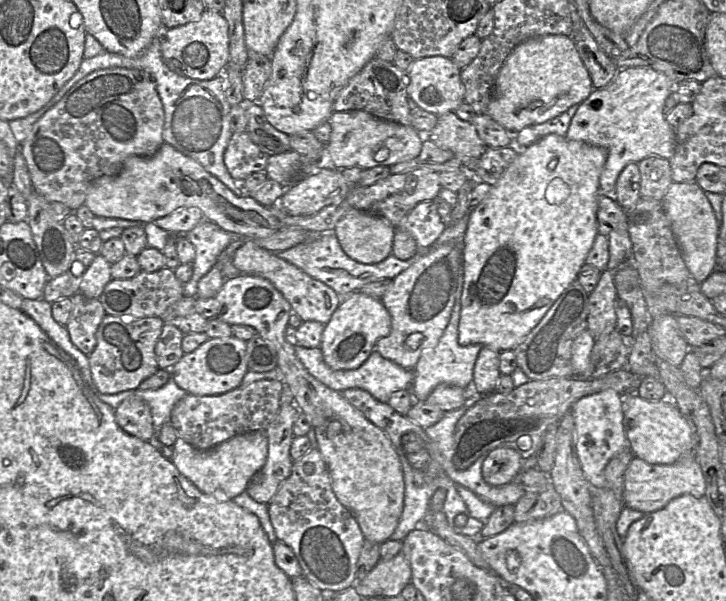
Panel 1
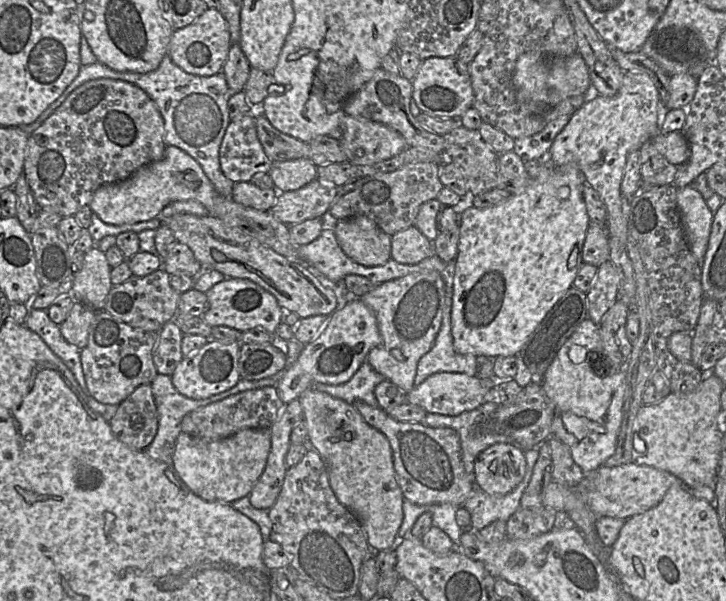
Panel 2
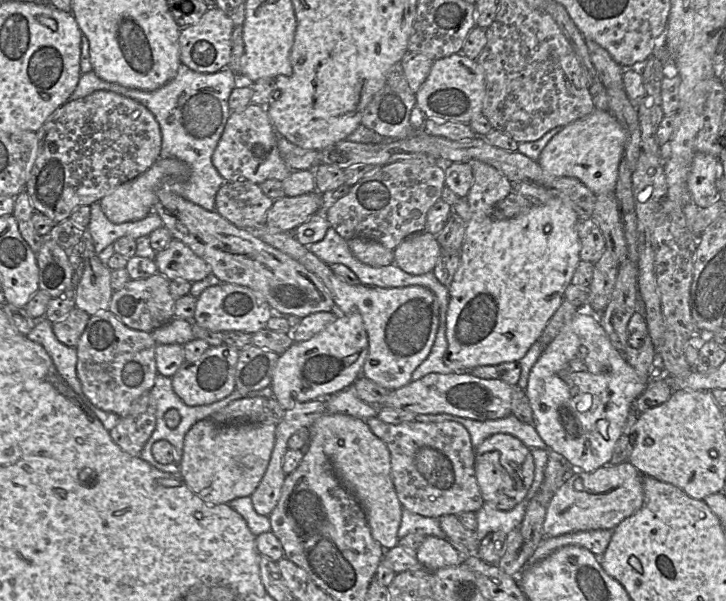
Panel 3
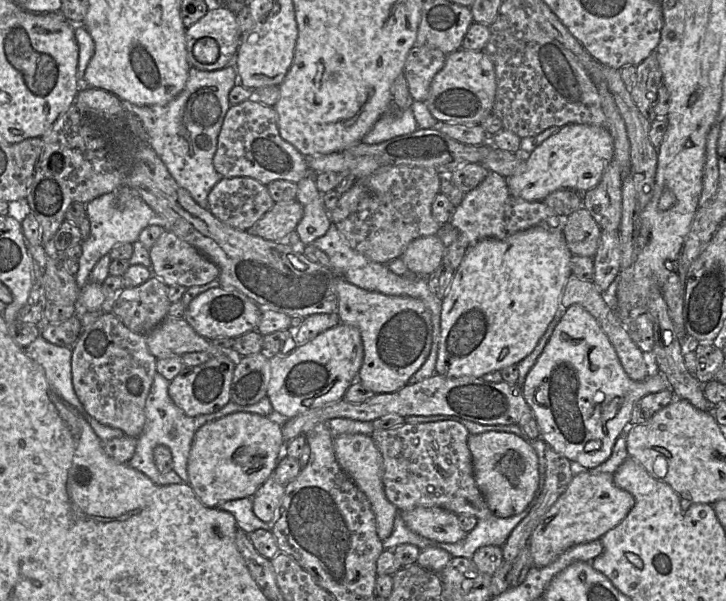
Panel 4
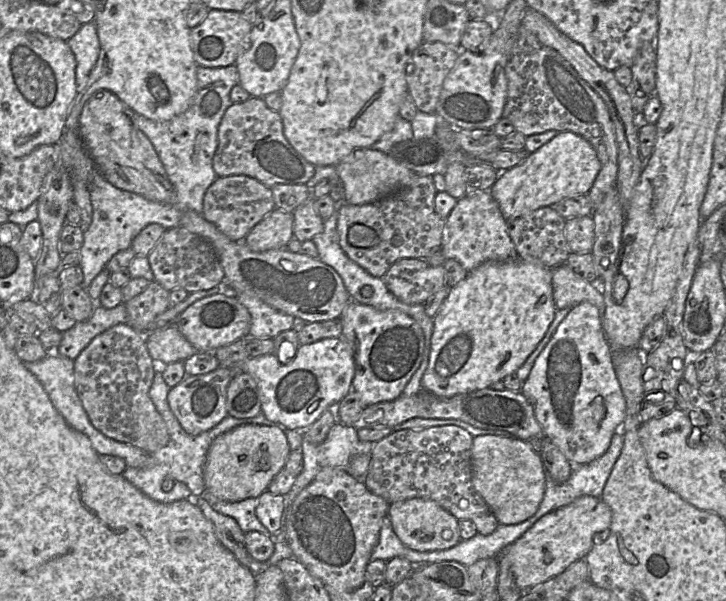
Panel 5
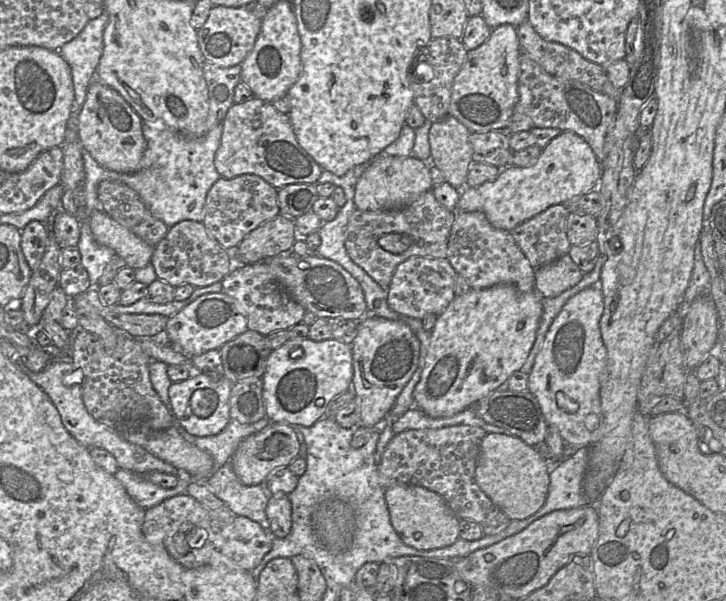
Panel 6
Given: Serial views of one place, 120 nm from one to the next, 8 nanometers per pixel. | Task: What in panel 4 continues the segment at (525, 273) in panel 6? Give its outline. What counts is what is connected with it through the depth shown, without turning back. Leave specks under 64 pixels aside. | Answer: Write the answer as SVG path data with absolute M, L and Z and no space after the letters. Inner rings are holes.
M489 171L476 188L465 193L461 204L455 207L450 224L465 236L467 248L484 239L504 239L509 235L504 222L504 211L509 197L506 178L494 171Z

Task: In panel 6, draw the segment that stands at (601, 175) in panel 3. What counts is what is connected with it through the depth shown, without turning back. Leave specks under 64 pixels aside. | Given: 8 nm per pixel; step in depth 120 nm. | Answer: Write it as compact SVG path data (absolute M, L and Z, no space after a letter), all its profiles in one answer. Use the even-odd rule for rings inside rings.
M563 131L542 149L533 166L508 166L502 168L493 181L461 189L456 210L483 212L494 227L512 231L550 206L569 202L597 189L600 178L601 164L591 146L576 133Z

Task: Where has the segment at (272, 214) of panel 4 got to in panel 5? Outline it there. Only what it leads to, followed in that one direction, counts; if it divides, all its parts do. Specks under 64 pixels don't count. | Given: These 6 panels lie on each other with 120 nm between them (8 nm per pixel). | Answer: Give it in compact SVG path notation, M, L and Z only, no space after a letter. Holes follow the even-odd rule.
M275 208L249 231L244 242L255 252L286 248L294 237L293 224L292 212Z

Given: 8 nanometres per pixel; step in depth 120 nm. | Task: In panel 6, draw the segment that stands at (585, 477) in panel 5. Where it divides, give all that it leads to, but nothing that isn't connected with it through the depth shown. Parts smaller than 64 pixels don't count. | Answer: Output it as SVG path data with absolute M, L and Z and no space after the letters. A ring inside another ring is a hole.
M580 447L571 457L562 458L559 463L551 466L546 501L529 517L526 528L552 511L577 508L590 503L582 490L588 457L589 447Z

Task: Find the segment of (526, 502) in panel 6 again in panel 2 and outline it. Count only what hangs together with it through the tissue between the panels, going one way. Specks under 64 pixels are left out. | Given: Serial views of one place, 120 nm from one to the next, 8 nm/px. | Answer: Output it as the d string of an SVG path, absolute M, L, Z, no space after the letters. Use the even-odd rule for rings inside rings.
M510 443L490 445L476 458L476 487L492 495L511 492L523 480L526 472L524 452Z

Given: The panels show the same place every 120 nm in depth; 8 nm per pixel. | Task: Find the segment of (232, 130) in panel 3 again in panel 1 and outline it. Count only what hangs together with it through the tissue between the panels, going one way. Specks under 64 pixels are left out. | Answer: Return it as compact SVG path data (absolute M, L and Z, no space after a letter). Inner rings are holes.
M246 131L236 132L225 149L224 164L233 179L243 181L254 172L266 171L268 157Z

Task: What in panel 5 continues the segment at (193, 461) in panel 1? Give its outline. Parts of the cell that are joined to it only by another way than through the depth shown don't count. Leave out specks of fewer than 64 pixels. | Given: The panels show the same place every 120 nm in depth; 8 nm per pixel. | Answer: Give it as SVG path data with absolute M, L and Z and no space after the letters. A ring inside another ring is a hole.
M247 423L233 427L211 443L204 465L205 493L214 500L259 497L286 465L292 447L281 425Z

